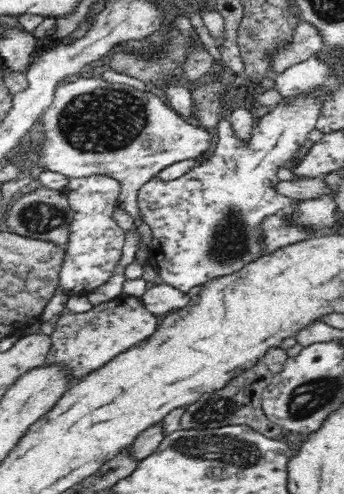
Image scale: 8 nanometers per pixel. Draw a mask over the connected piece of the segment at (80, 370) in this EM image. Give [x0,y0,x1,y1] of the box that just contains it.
[46,294,160,389]

